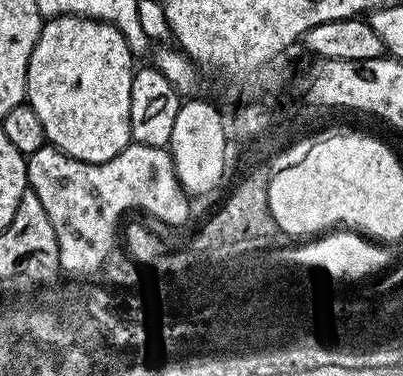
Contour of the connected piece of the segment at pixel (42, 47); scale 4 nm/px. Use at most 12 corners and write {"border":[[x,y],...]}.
{"border":[[52,17],[26,101],[53,148],[132,144],[136,54],[91,17]]}

